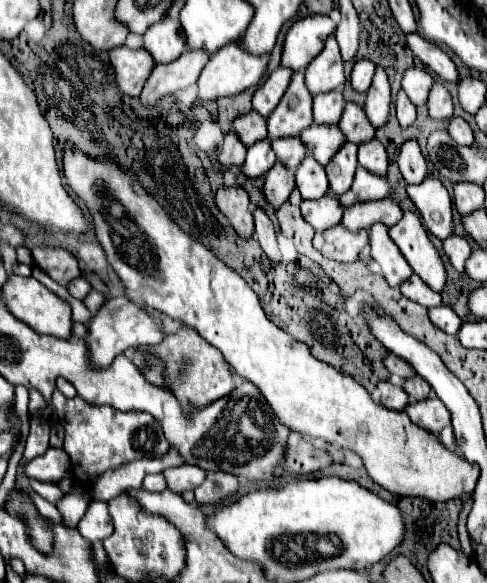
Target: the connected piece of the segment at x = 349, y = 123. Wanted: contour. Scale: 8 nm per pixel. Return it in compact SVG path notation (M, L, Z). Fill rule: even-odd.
M349 102L343 110L343 116L339 120L339 128L345 134L345 138L353 144L363 144L367 140L371 140L375 136L375 128L371 126L371 122L367 120L365 112L361 106Z

